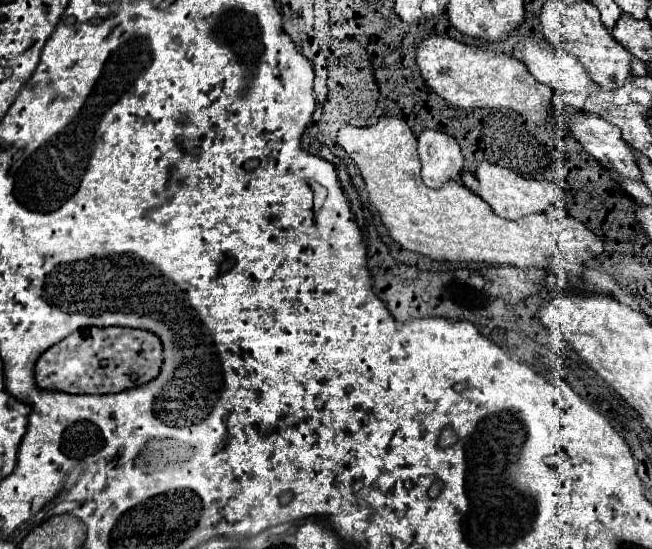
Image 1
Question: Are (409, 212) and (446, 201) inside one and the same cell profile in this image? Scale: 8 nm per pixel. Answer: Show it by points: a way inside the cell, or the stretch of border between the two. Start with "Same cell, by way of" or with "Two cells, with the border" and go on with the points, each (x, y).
Same cell, by way of (419, 215)

